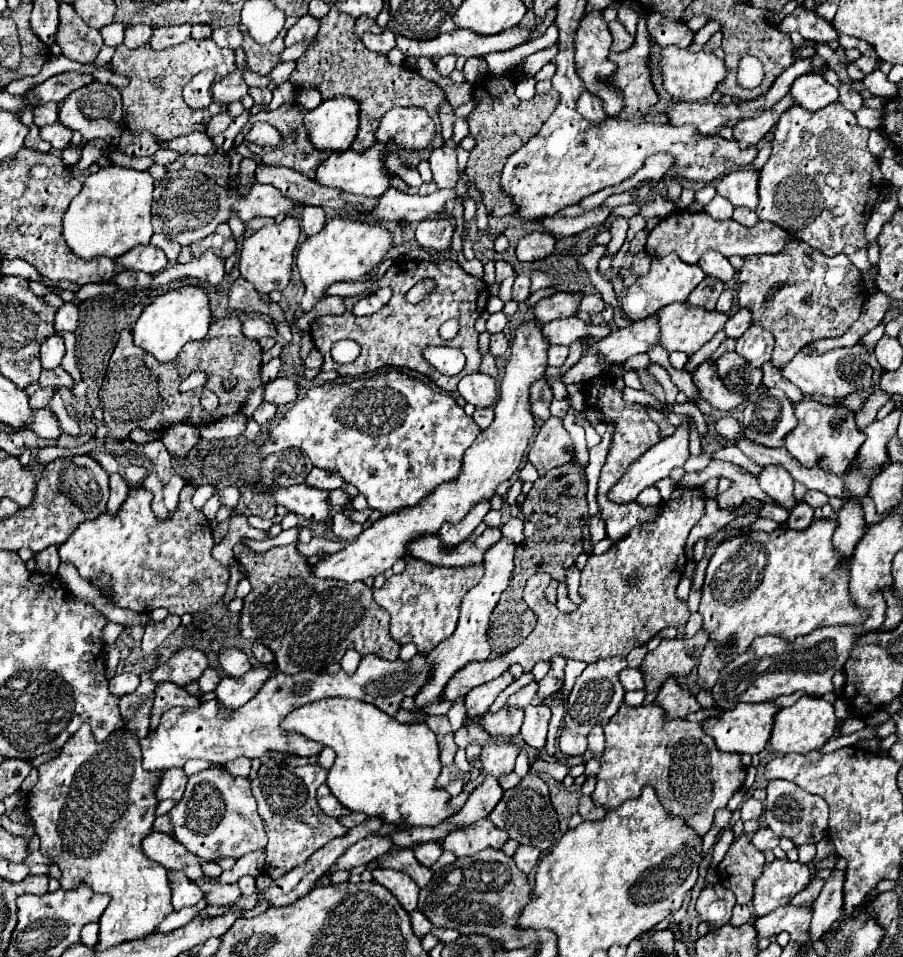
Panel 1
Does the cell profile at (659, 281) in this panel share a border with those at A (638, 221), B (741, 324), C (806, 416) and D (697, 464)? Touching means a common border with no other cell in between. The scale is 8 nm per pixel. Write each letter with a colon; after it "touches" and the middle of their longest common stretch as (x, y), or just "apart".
A: apart
B: apart
C: apart
D: apart

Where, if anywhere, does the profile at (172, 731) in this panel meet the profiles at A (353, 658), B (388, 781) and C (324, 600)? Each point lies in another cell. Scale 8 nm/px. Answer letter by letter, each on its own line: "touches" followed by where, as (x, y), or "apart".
A: touches (352, 672)
B: touches (322, 698)
C: touches (299, 671)

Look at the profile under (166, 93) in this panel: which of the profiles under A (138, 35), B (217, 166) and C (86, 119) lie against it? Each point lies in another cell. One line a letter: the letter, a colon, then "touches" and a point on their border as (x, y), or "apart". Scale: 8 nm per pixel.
A: touches (134, 48)
B: apart
C: touches (122, 104)

